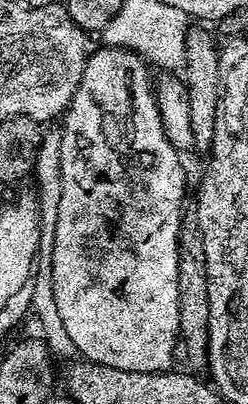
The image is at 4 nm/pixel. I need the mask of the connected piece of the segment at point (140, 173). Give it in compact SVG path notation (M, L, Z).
M101 46L97 52L90 51L85 69L81 75L81 83L73 92L73 98L64 113L65 133L61 140L65 149L59 157L62 180L62 197L59 201L58 222L55 225L55 240L53 254L55 305L58 306L59 317L63 320L69 335L69 343L74 349L81 351L80 355L94 364L111 366L128 372L164 372L173 360L173 351L179 348L179 262L180 234L183 231L183 215L181 207L185 200L181 196L169 196L177 192L181 184L177 181L177 156L171 141L163 130L161 112L157 109L157 98L154 85L149 85L149 72L146 61L127 48Z

